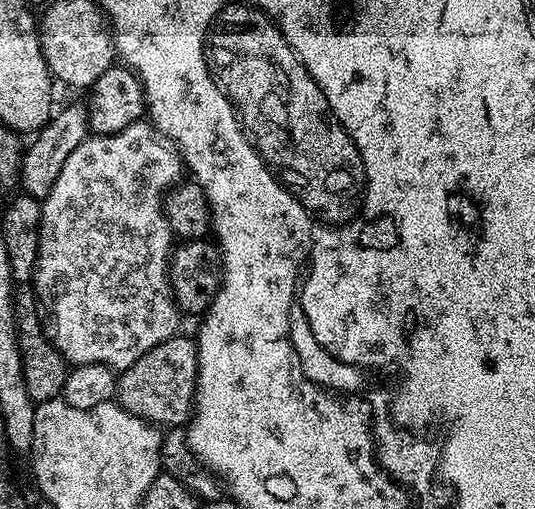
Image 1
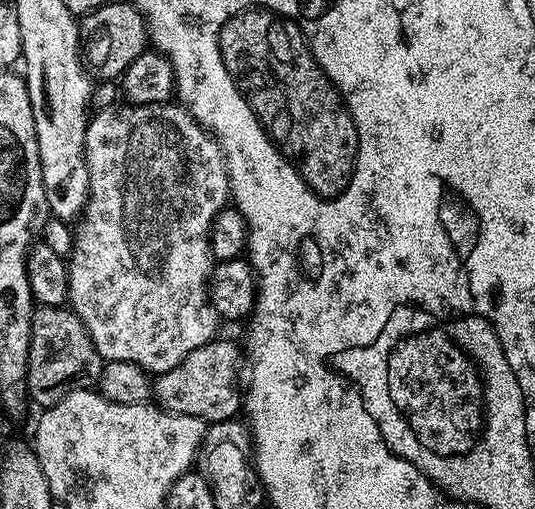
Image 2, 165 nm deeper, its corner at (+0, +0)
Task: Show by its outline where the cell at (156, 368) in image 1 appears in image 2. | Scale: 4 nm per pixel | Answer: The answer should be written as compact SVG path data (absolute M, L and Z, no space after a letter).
M214 338L208 344L203 344L198 350L190 350L174 370L159 373L154 380L154 400L166 412L177 412L187 416L197 416L205 422L233 419L242 408L242 380L236 367L242 364L242 352L235 348L228 340Z

